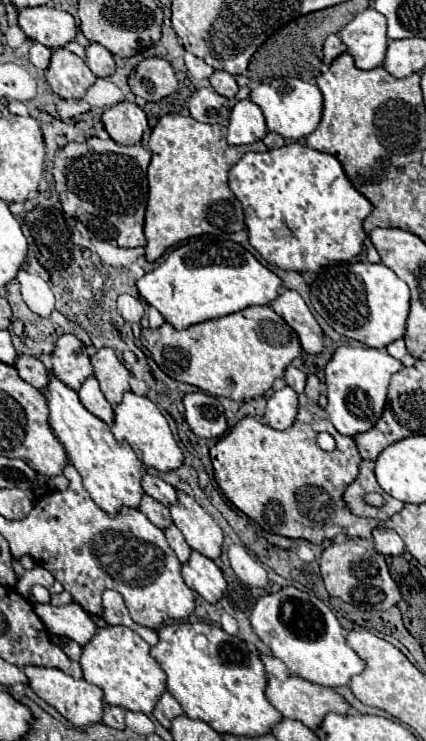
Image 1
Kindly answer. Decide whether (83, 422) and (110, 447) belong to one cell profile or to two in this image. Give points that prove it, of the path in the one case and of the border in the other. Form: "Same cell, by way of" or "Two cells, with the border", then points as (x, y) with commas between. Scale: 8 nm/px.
Same cell, by way of (102, 429)

